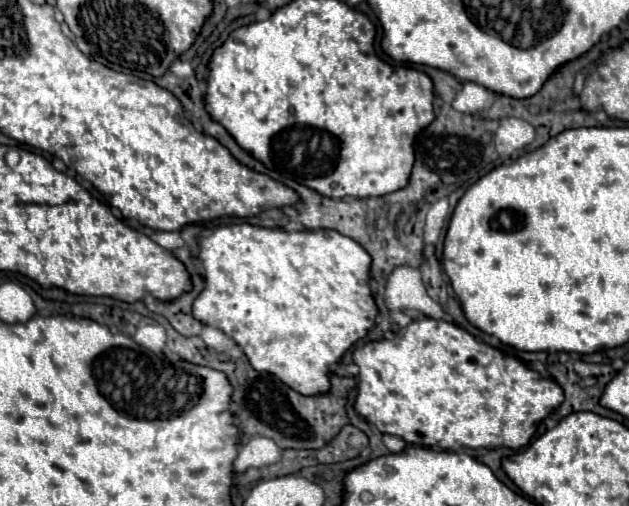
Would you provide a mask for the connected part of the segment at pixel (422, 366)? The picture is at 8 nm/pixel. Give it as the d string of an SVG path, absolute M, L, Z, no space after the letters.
M422 317L422 319L416 319L412 321L408 327L400 329L398 335L394 339L382 339L382 341L372 341L372 343L366 343L362 347L358 347L354 351L354 363L360 367L360 373L358 373L358 397L356 397L356 403L354 403L354 409L366 417L370 423L374 423L382 433L388 433L388 435L396 435L400 439L404 439L406 443L410 445L420 445L420 447L432 447L432 449L444 449L444 451L458 451L462 447L470 447L470 449L476 449L476 447L484 447L484 449L494 449L494 447L510 447L510 449L520 449L520 447L526 447L536 431L536 425L554 409L558 407L562 401L564 401L564 393L562 393L562 387L554 381L554 379L548 379L548 377L542 377L538 371L534 371L532 367L524 365L522 361L518 361L516 357L512 355L504 355L500 353L498 349L482 343L482 341L476 341L466 329L454 325L454 323L444 323L444 321L438 321L438 319L430 319L430 317Z

